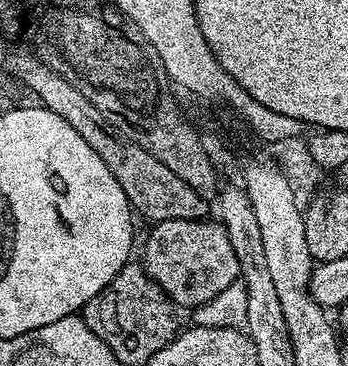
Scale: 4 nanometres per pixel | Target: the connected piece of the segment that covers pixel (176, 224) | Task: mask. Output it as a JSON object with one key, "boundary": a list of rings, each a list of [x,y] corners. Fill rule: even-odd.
{"boundary":[[[168,219],[155,224],[151,229],[151,233],[146,237],[146,246],[142,249],[140,264],[175,306],[195,307],[208,303],[210,299],[219,295],[220,291],[224,291],[234,281],[239,280],[240,270],[236,251],[232,251],[232,239],[228,239],[228,231],[218,224],[217,220]]]}

